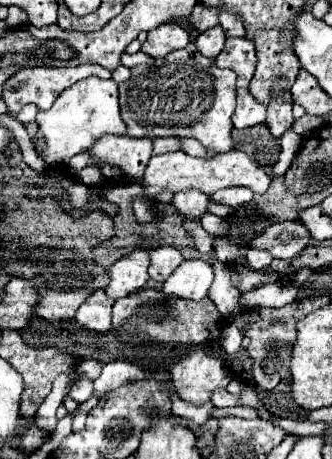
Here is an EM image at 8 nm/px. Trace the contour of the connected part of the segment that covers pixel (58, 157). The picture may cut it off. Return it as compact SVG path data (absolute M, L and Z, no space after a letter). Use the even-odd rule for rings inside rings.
M97 76L75 82L75 86L67 88L49 110L39 112L35 122L39 126L39 132L37 132L37 136L31 138L33 148L53 168L55 166L69 166L69 160L75 154L91 150L93 144L101 136L125 134L125 130L127 130L127 126L119 114L117 82L115 80L99 80ZM39 142L43 142L43 146Z

